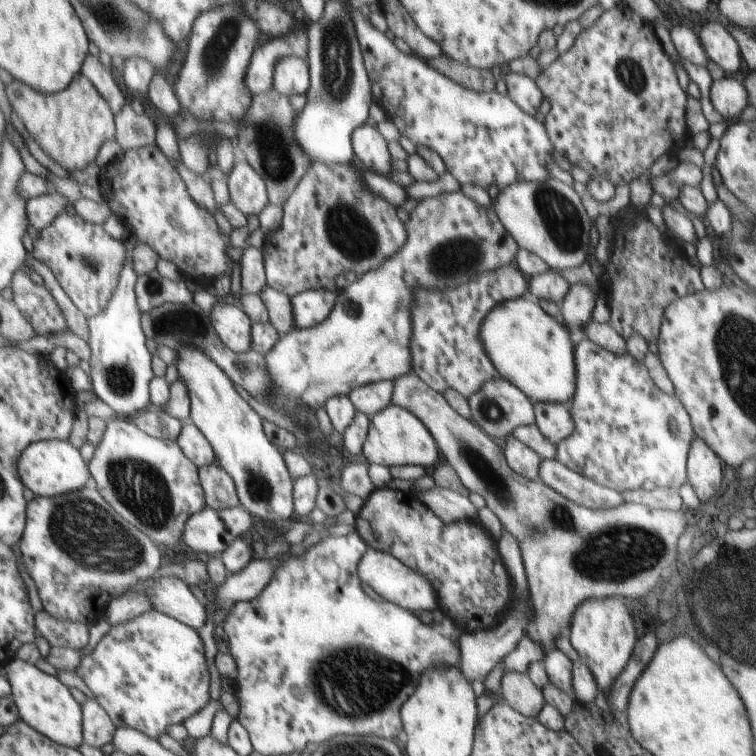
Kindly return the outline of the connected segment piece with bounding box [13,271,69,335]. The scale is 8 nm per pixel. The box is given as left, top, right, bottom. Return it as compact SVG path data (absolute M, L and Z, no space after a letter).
M19 271L13 283L13 291L18 306L30 318L38 330L38 335L50 332L66 332L66 314L60 308L52 292L36 284L28 272Z

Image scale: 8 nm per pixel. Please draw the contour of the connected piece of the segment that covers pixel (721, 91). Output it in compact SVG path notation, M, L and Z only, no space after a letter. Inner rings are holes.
M729 76L713 82L710 88L710 101L715 110L728 119L740 115L749 105L743 82Z

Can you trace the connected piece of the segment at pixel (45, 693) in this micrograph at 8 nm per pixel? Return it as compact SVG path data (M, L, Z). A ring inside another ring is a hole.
M19 657L10 660L5 667L13 685L14 700L18 704L21 718L58 744L74 749L82 747L85 744L85 713L72 690L60 678L46 674L38 666Z

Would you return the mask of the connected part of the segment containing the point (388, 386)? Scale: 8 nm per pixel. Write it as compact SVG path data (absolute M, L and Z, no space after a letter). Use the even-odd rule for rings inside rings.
M392 381L374 382L350 392L349 400L356 412L364 412L370 418L391 404L392 390Z

